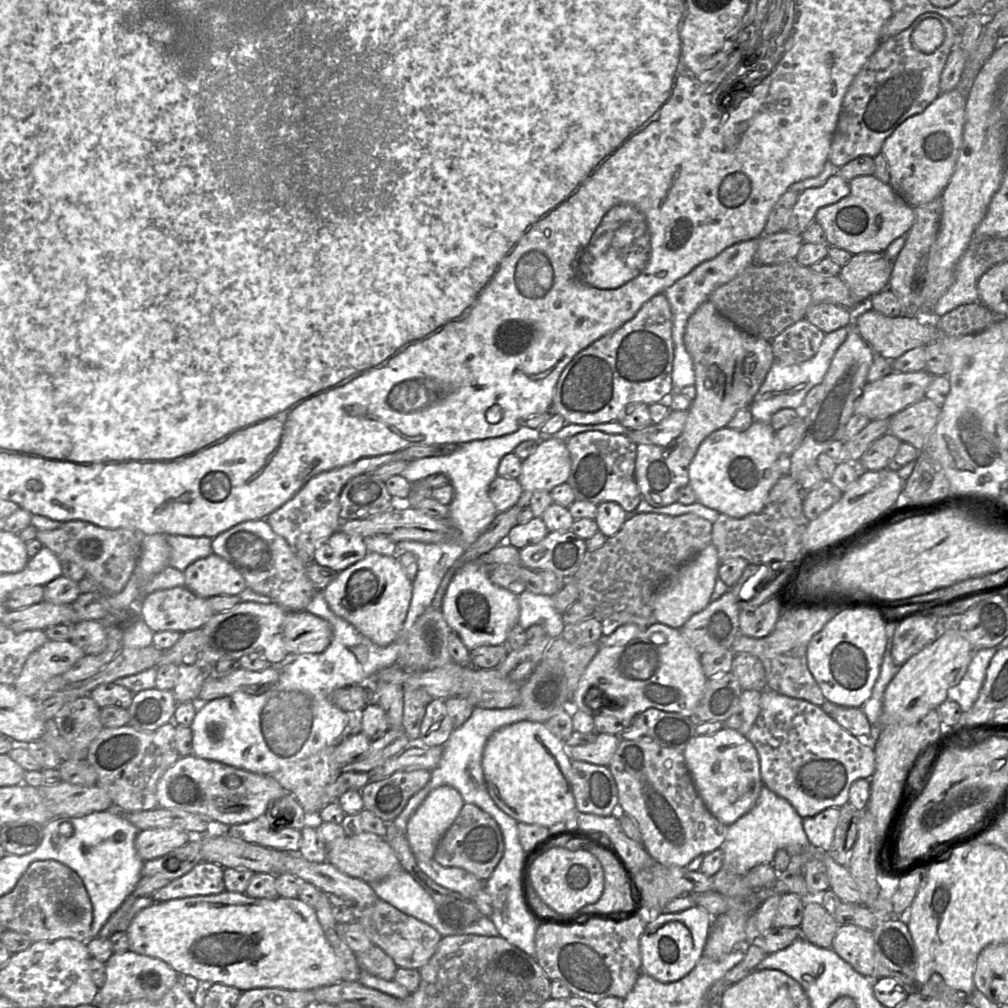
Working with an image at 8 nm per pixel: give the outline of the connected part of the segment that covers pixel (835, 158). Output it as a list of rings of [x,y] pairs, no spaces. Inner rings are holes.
[[[926,12],[900,33],[881,41],[864,67],[854,78],[842,102],[838,123],[832,139],[829,161],[840,168],[859,156],[875,157],[881,152],[885,140],[906,119],[923,112],[940,94],[940,76],[951,51],[959,42],[959,35],[951,22],[936,12]],[[927,18],[935,18],[944,27],[944,41],[939,48],[925,54],[915,48],[912,33]]]

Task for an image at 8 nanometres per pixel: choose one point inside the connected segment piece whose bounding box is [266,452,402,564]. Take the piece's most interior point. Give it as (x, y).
(311, 516)

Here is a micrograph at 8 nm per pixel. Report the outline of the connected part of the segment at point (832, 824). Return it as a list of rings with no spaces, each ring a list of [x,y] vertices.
[[[830,807],[812,817],[803,818],[802,826],[811,845],[820,850],[829,850],[839,815],[839,808]]]

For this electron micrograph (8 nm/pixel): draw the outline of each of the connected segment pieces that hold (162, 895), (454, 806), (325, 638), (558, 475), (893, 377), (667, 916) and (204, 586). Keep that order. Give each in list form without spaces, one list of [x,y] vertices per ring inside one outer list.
[[[201,861],[185,875],[157,890],[151,899],[163,902],[192,896],[215,895],[225,891],[224,868],[216,863]]]
[[[443,785],[429,793],[408,822],[405,832],[416,859],[434,859],[436,848],[464,806],[458,790]]]
[[[306,610],[288,612],[283,641],[290,656],[321,653],[332,639],[333,628],[327,620]]]
[[[540,439],[536,450],[522,461],[522,471],[517,478],[525,493],[553,488],[567,482],[571,470],[571,458],[566,441]]]
[[[926,370],[907,373],[892,371],[875,382],[867,382],[855,402],[854,414],[864,415],[870,421],[889,419],[925,398],[932,377]]]
[[[700,906],[678,913],[660,913],[647,924],[640,938],[642,971],[662,983],[675,982],[686,976],[703,956],[713,917]]]
[[[215,553],[198,559],[184,571],[185,587],[198,597],[239,595],[247,586],[241,573]]]

